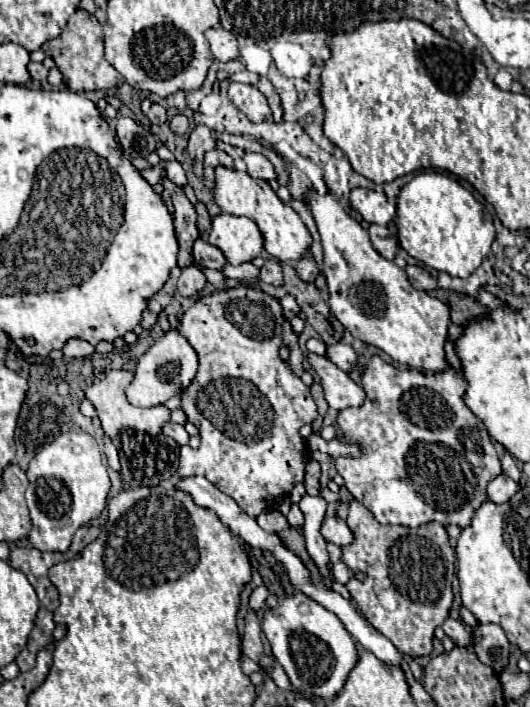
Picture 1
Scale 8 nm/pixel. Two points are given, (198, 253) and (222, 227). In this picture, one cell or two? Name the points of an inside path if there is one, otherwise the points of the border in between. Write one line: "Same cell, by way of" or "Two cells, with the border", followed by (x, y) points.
Two cells, with the border (208, 241), (209, 244), (217, 246), (217, 248), (220, 248), (223, 251), (223, 254), (225, 255), (225, 258), (227, 259), (228, 263)

